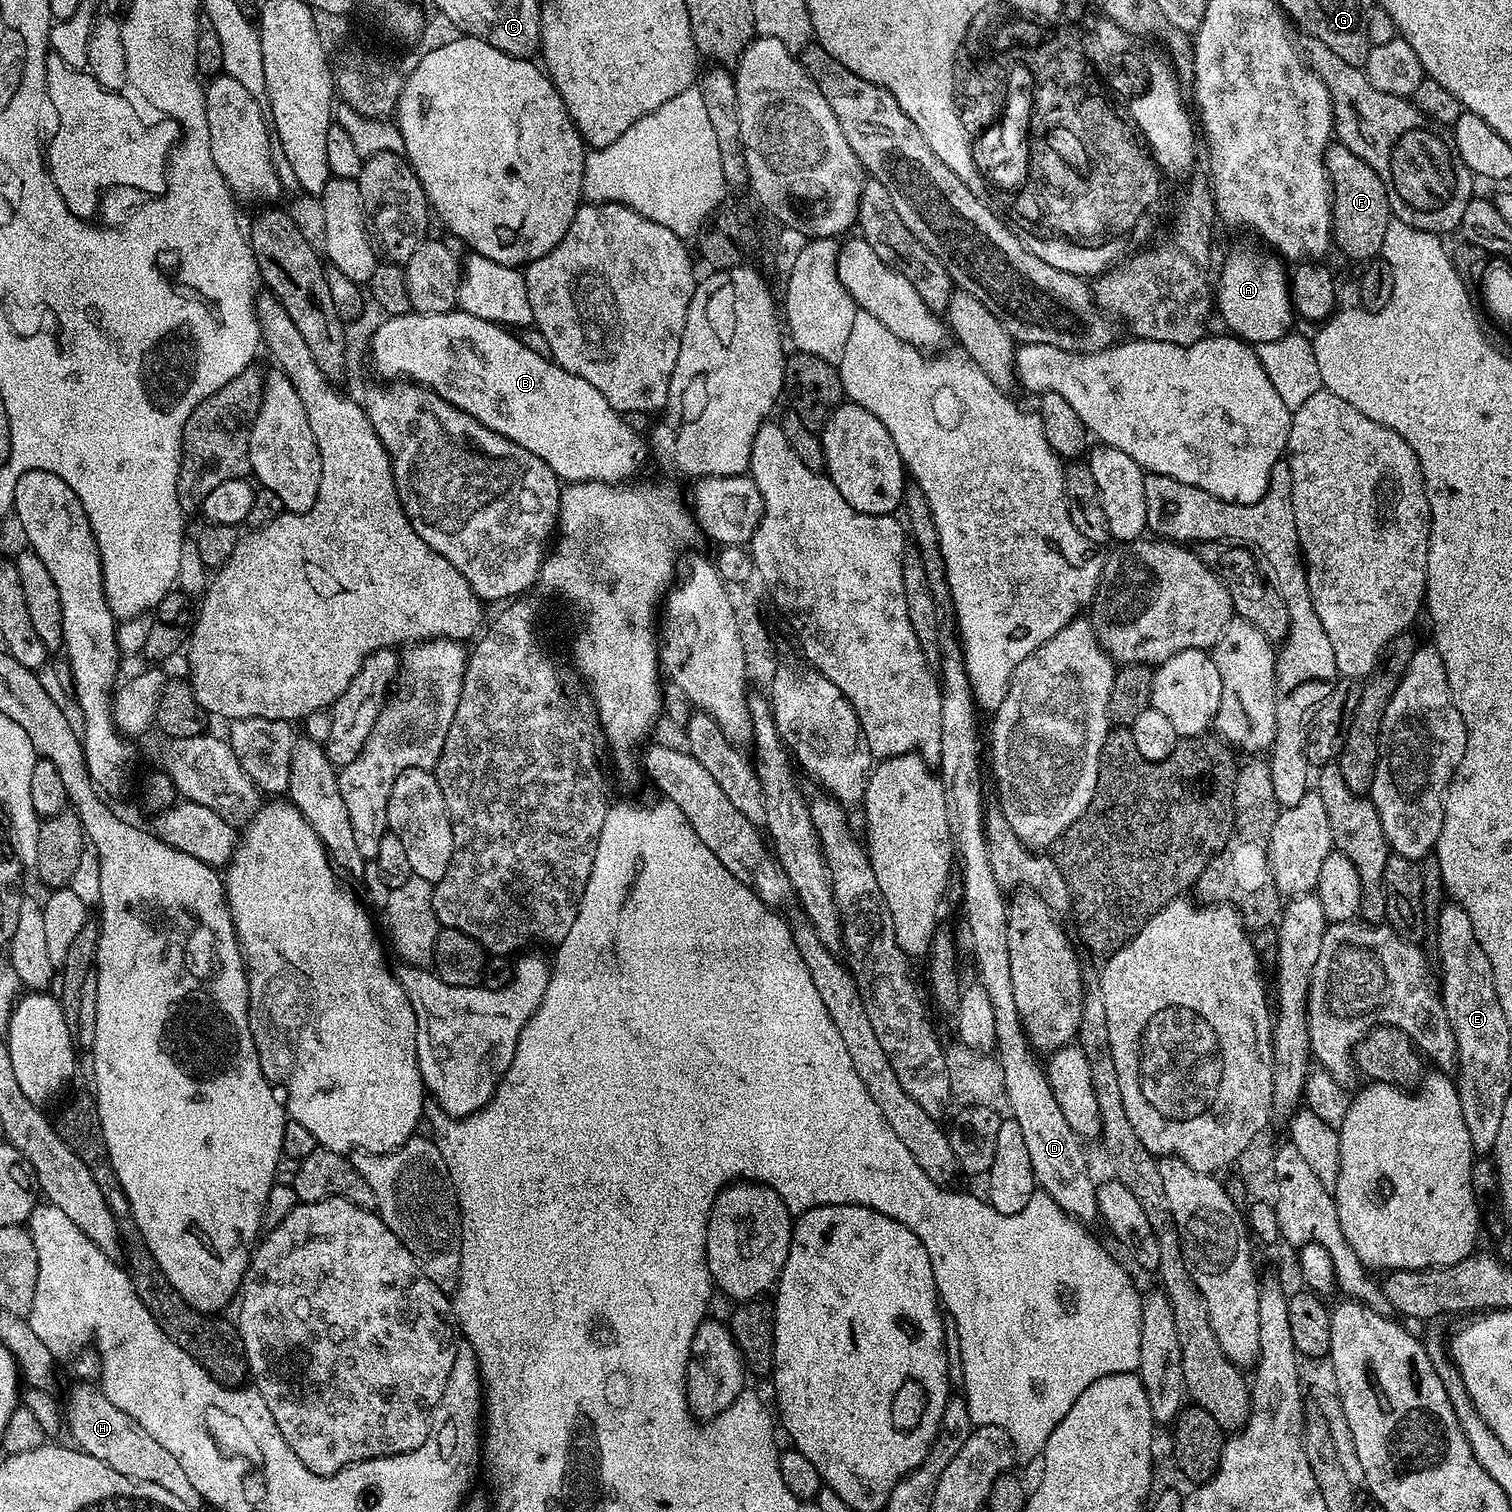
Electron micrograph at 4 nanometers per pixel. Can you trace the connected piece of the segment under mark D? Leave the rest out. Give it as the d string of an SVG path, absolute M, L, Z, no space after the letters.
M948 630L940 633L940 663L938 665L938 679L940 681L940 697L942 698L942 754L938 765L938 777L945 788L946 811L949 815L949 826L952 831L952 842L955 845L955 855L958 857L958 876L964 883L964 911L962 917L970 922L975 935L975 947L971 957L976 961L976 968L980 971L978 982L988 991L988 997L994 1010L996 1023L995 1047L1000 1048L998 1061L1004 1081L1004 1097L1010 1116L1022 1128L1023 1140L1030 1154L1030 1165L1033 1166L1035 1183L1062 1205L1070 1215L1081 1222L1096 1220L1098 1216L1096 1204L1097 1181L1092 1181L1088 1173L1088 1156L1084 1153L1082 1138L1066 1122L1066 1114L1062 1114L1062 1106L1052 1093L1048 1081L1047 1071L1035 1060L1034 1049L1020 1023L1018 1006L1014 1006L1014 986L1010 979L1010 950L1006 947L1006 926L1008 925L1008 904L1006 892L1001 881L994 874L990 866L988 843L984 837L984 776L980 773L980 732L976 729L976 712L978 705L973 695L970 677L965 665L962 645L955 635Z

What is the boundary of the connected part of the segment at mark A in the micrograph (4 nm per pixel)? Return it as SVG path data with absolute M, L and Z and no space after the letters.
M1240 248L1229 252L1224 264L1218 269L1218 276L1214 284L1214 308L1224 319L1224 324L1231 335L1253 345L1260 343L1275 342L1290 332L1293 327L1294 309L1291 294L1289 292L1289 273L1284 268L1275 255L1259 256L1256 252L1251 252L1248 248Z

